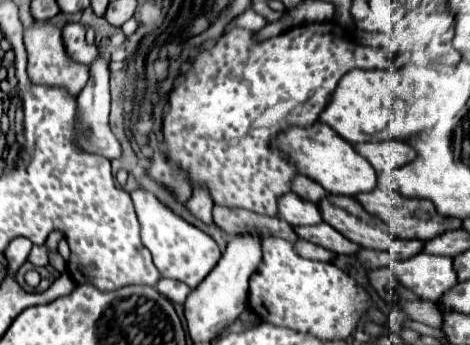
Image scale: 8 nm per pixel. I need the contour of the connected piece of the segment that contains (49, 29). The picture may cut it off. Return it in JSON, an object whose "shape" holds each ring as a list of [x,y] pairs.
{"shape":[[[34,23],[24,31],[24,45],[28,51],[28,77],[32,83],[40,83],[46,87],[64,87],[68,95],[78,95],[88,81],[88,67],[72,63],[64,51],[62,29],[50,23]]]}

